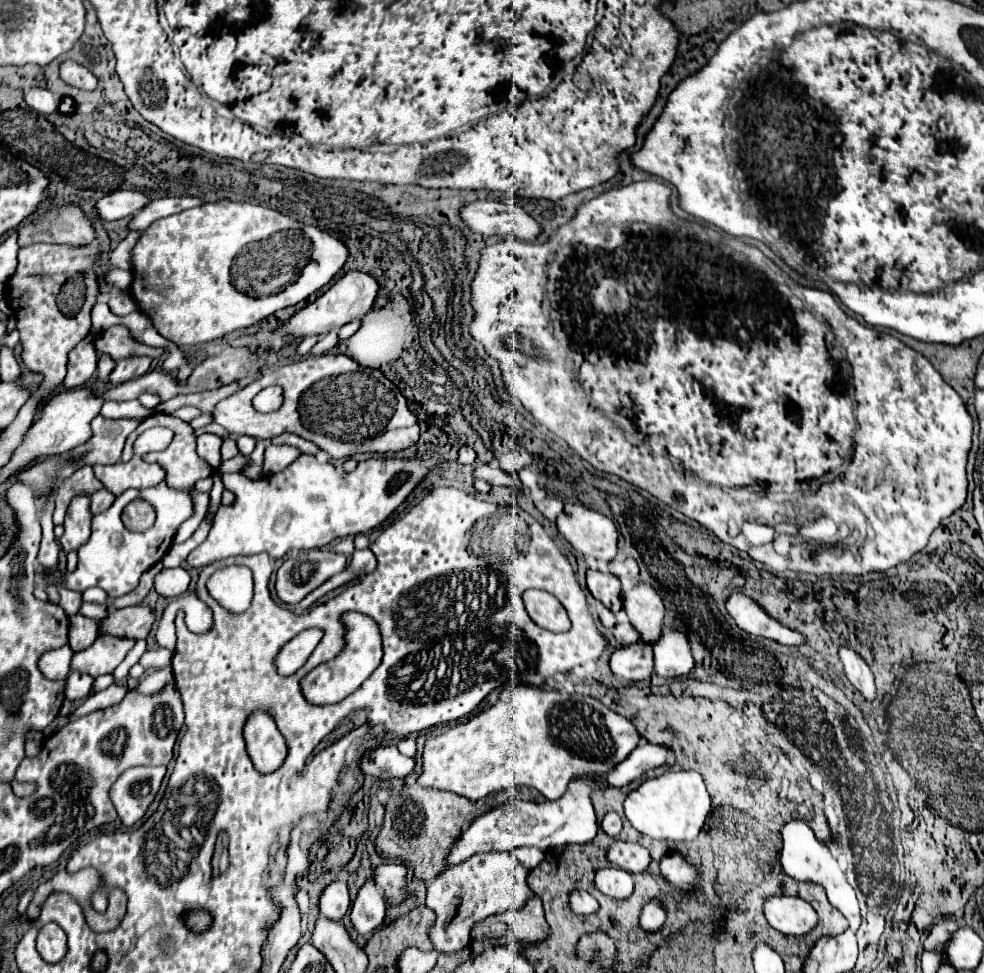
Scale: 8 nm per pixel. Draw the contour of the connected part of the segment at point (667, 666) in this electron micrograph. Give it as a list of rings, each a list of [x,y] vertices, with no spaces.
[[[664,630],[654,644],[654,672],[660,678],[680,678],[694,668],[686,632]]]

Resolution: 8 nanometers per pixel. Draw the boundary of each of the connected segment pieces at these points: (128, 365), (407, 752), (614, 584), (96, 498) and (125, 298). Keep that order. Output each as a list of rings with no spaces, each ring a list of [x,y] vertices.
[[[126,358],[116,364],[110,374],[110,384],[122,384],[128,380],[136,380],[144,376],[150,368],[150,358]]]
[[[406,736],[398,742],[398,750],[404,754],[404,756],[414,756],[416,754],[416,738],[414,736]]]
[[[588,572],[586,580],[588,580],[588,590],[596,600],[600,600],[614,614],[622,610],[622,588],[620,580],[614,574]]]
[[[98,490],[92,494],[92,502],[90,502],[90,512],[92,514],[100,514],[104,510],[108,510],[108,506],[112,504],[112,494],[108,490]]]
[[[120,290],[120,292],[114,292],[114,294],[110,296],[108,306],[110,306],[110,312],[116,314],[116,316],[126,316],[126,314],[138,310],[138,306],[136,306],[136,302],[132,300],[132,296],[128,296],[128,294],[122,292],[122,290]]]

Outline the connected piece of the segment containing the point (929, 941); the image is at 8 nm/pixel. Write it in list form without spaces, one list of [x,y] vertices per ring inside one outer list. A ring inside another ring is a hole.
[[[942,920],[938,924],[934,924],[930,936],[924,940],[924,950],[936,950],[940,944],[946,942],[946,938],[950,936],[950,932],[954,932],[958,928],[958,924],[954,920]]]

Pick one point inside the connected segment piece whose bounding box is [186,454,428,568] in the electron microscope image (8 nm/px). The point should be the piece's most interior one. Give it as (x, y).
(308, 505)

